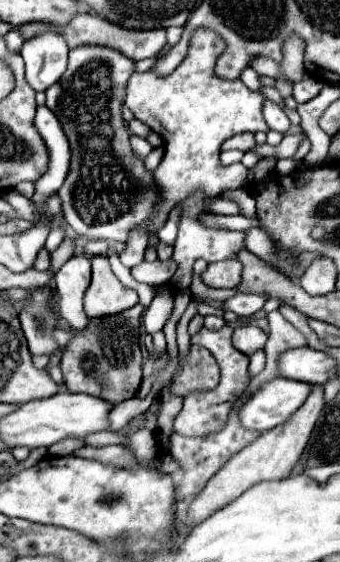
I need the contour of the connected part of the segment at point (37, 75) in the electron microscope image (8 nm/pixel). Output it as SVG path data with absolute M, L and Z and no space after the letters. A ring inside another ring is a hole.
M40 34L24 42L20 54L26 62L26 82L36 92L44 92L66 72L68 46L60 34Z

